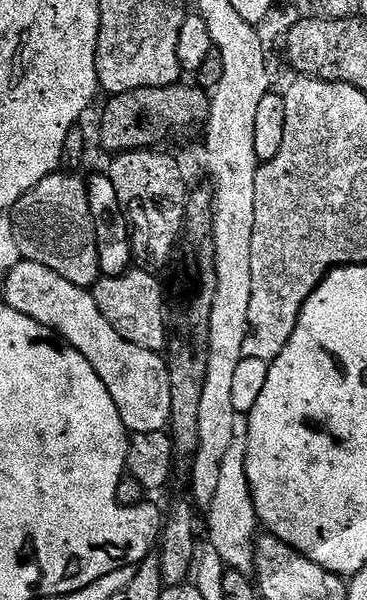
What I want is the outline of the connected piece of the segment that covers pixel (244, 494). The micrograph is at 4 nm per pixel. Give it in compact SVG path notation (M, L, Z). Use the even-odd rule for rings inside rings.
M236 413L233 417L233 442L221 461L221 478L217 484L217 493L213 501L205 508L207 515L206 538L227 569L254 572L255 540L257 538L257 516L255 502L251 496L251 486L247 476L247 416Z

